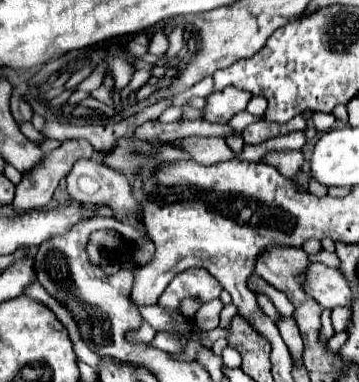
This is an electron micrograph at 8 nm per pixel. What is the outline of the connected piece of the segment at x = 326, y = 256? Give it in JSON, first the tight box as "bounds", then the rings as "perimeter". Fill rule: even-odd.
{"bounds":[308,249,340,267],"perimeter":[[[320,249],[316,255],[308,255],[308,257],[310,257],[310,261],[318,261],[318,263],[324,263],[328,267],[338,267],[338,263],[340,263],[336,253],[326,251],[326,249]]]}

